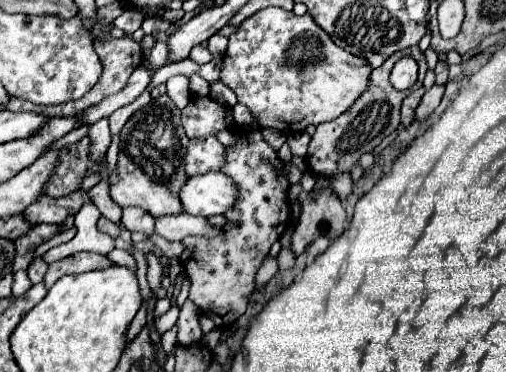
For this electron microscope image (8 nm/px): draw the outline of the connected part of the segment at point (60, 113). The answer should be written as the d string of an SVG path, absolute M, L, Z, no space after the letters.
M126 33L124 37L120 37L120 39L114 39L114 37L96 39L94 47L96 47L96 53L98 53L98 57L100 57L100 61L102 61L102 67L104 67L100 81L98 81L84 97L80 97L78 101L68 101L68 103L58 103L58 105L46 105L46 107L40 107L42 113L52 115L52 117L72 117L72 115L76 115L76 113L80 113L80 111L84 111L84 109L88 109L88 107L100 103L104 97L122 91L124 85L128 83L128 77L132 75L132 71L142 63L142 47L140 47L140 43L134 41L132 35L128 35L128 33Z

